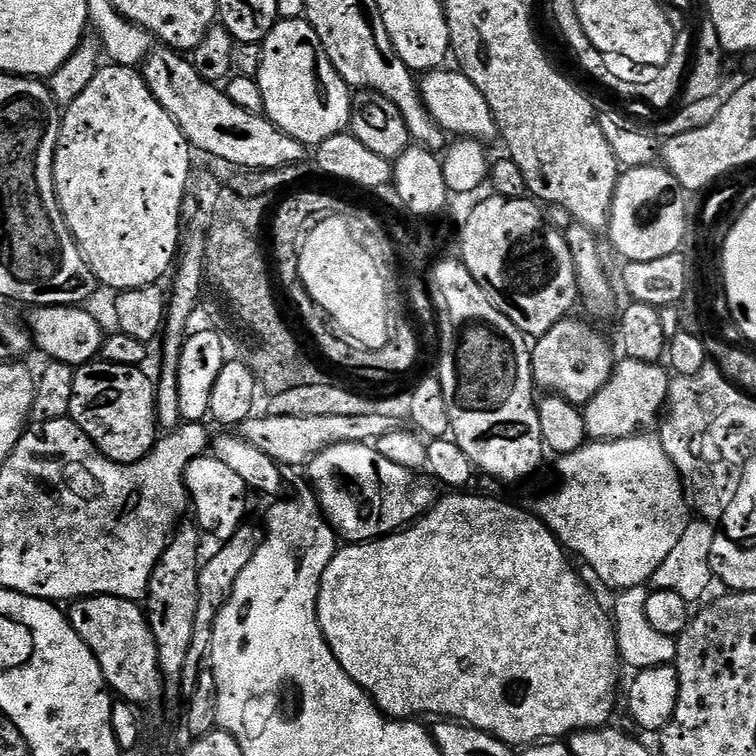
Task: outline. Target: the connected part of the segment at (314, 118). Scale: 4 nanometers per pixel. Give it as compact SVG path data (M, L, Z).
M301 18L298 20L277 20L275 26L270 30L270 34L264 39L264 53L260 63L260 72L255 79L260 83L262 90L262 100L264 102L263 115L267 116L274 126L278 126L290 138L298 138L306 146L315 146L323 142L326 138L336 136L349 127L352 119L353 93L348 84L334 70L314 26L310 26L308 21Z

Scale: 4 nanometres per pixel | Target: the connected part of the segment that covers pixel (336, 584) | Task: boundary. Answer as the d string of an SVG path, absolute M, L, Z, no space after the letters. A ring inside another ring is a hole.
M444 495L415 524L393 532L391 536L369 540L366 544L341 547L334 554L330 566L326 566L318 590L316 621L320 623L326 642L342 670L354 678L356 685L389 718L403 721L424 718L420 717L424 715L447 718L482 730L509 746L523 742L524 728L532 728L533 741L556 742L577 732L605 727L611 721L608 719L616 704L616 667L620 668L622 664L616 645L616 625L609 609L604 609L596 601L595 594L580 581L579 574L568 565L569 557L556 535L531 511L523 512L492 496Z

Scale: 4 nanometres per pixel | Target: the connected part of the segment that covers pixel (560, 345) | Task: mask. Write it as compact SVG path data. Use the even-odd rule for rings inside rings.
M565 318L559 320L545 336L539 337L532 348L532 378L537 389L560 396L571 404L588 404L606 386L612 377L614 359L608 340L596 328L580 320Z

